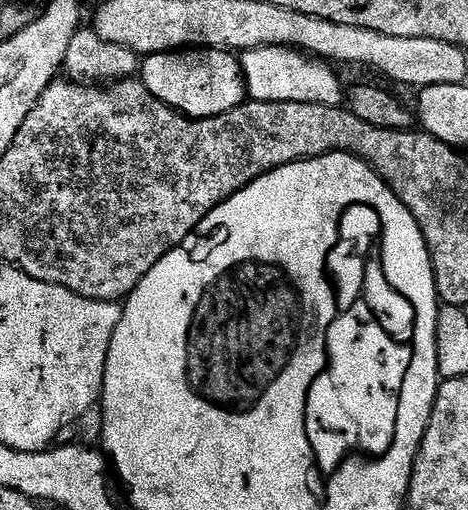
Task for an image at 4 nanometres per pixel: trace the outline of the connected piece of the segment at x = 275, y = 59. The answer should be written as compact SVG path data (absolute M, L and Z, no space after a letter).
M262 46L256 50L244 50L241 54L243 78L247 81L247 98L256 102L312 102L322 106L337 106L344 101L345 86L330 70L326 61L316 60L290 46Z

